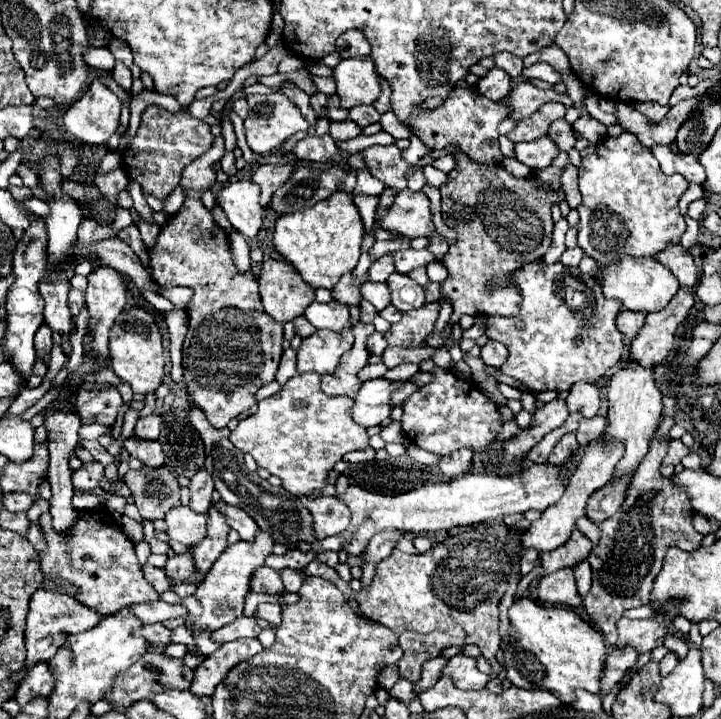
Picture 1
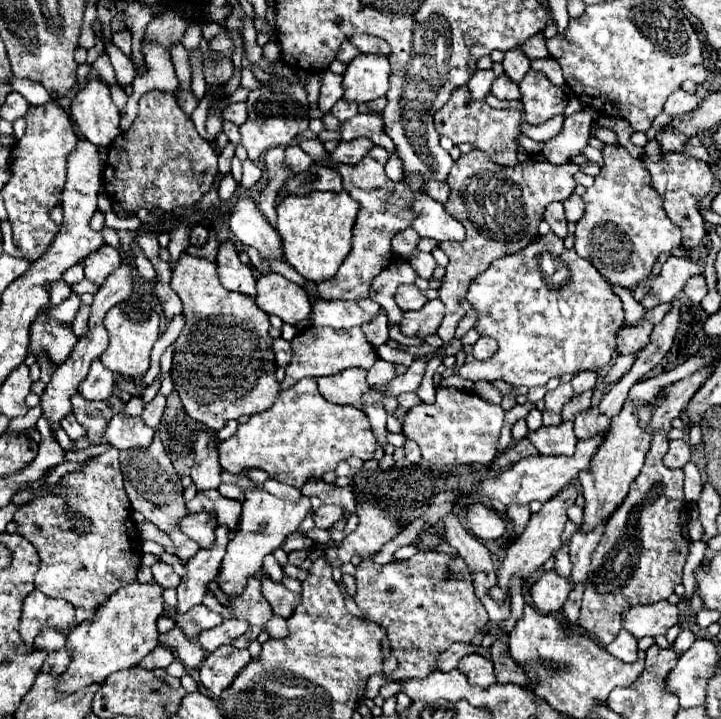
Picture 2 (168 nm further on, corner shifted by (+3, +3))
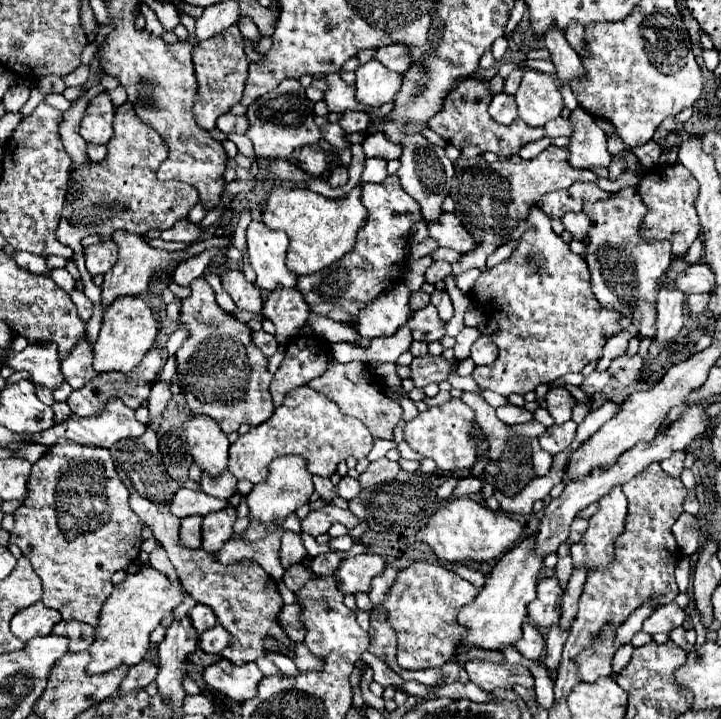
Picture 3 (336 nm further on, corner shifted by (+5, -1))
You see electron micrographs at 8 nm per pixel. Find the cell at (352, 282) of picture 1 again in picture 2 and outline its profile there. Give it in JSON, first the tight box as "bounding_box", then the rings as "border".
{"bounding_box":[298,139,414,299],"border":[[[306,139],[300,141],[298,147],[302,151],[308,151],[312,161],[324,161],[332,169],[336,169],[344,179],[344,189],[350,193],[352,199],[360,203],[360,211],[354,223],[354,237],[352,237],[352,253],[346,257],[346,261],[340,265],[334,279],[328,279],[328,283],[318,283],[318,297],[320,299],[366,299],[368,289],[372,285],[372,279],[392,263],[392,251],[390,251],[390,239],[398,233],[410,227],[410,221],[414,219],[414,213],[410,209],[412,191],[406,187],[404,181],[392,183],[386,173],[384,165],[388,161],[388,153],[382,147],[374,147],[358,165],[344,165],[334,163],[330,153],[324,149],[324,143],[318,139]]]}

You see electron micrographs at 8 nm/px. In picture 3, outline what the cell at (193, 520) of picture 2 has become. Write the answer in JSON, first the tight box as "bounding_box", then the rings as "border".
{"bounding_box":[202,503,236,553],"border":[[[232,503],[218,513],[208,513],[202,525],[202,549],[216,553],[224,547],[224,543],[232,541],[234,535],[234,521],[236,521],[236,507]]]}

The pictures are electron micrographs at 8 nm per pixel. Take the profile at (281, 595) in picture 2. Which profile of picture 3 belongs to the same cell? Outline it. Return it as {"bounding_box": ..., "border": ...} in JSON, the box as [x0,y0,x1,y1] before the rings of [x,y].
{"bounding_box":[280,605,306,643],"border":[[[284,605],[280,611],[280,625],[294,643],[304,643],[306,635],[306,627],[302,627],[300,613],[302,609],[298,605]]]}

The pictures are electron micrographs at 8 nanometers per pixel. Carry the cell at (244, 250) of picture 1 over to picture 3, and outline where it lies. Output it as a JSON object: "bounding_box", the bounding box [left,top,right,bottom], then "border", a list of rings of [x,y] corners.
{"bounding_box":[220,271,264,313],"border":[[[224,271],[220,275],[224,289],[232,297],[238,309],[246,309],[250,313],[260,313],[264,307],[264,297],[262,291],[254,285],[248,283],[242,275],[242,271]]]}

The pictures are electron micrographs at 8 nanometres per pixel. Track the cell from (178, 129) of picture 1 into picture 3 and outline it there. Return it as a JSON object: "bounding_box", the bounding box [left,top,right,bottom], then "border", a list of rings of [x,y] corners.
{"bounding_box":[56,103,198,345],"border":[[[124,103],[114,113],[114,137],[110,139],[106,159],[98,163],[86,163],[74,179],[78,179],[78,187],[82,187],[82,199],[78,203],[64,203],[62,217],[56,229],[56,237],[60,243],[74,251],[72,261],[76,263],[78,271],[82,273],[84,293],[94,303],[94,315],[86,325],[86,341],[92,345],[98,337],[104,307],[102,307],[102,289],[92,283],[90,273],[84,267],[84,253],[82,253],[82,237],[100,235],[112,237],[114,231],[126,229],[144,235],[150,229],[170,229],[176,221],[184,219],[188,211],[198,203],[198,191],[192,185],[180,181],[158,181],[156,169],[166,159],[168,147],[164,139],[152,131],[152,127],[144,125],[130,103]]]}

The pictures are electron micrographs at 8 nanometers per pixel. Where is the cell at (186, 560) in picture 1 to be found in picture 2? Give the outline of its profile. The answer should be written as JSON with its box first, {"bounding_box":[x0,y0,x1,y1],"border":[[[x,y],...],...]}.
{"bounding_box":[170,529,200,561],"border":[[[174,529],[174,531],[170,533],[170,539],[172,539],[174,547],[176,547],[176,557],[178,557],[180,561],[192,559],[192,555],[196,555],[196,551],[200,549],[200,545],[198,545],[196,541],[188,539],[188,537],[186,537],[184,533],[180,533],[178,529]]]}

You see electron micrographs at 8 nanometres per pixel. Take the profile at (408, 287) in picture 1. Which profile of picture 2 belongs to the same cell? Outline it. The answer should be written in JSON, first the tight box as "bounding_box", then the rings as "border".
{"bounding_box":[396,285,426,311],"border":[[[400,285],[396,289],[396,303],[402,311],[416,311],[426,303],[426,295],[416,285]]]}

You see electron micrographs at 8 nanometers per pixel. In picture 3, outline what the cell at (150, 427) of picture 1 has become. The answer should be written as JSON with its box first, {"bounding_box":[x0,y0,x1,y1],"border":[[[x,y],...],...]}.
{"bounding_box":[148,379,172,419],"border":[[[162,379],[152,385],[150,399],[148,399],[148,409],[150,409],[150,417],[152,417],[152,419],[158,417],[158,415],[164,411],[166,403],[170,401],[170,397],[172,397],[170,385],[172,385],[170,381],[162,381]]]}

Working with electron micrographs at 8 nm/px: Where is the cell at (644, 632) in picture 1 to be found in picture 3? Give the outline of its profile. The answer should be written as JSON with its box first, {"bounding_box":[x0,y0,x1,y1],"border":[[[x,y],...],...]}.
{"bounding_box":[642,603,686,635],"border":[[[668,603],[668,605],[656,607],[656,611],[644,621],[642,631],[650,633],[650,635],[654,635],[654,633],[670,633],[672,629],[682,625],[684,619],[686,619],[686,613],[676,603]]]}

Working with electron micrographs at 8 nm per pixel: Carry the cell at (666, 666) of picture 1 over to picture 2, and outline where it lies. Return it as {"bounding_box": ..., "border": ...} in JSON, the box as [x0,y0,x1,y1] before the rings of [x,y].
{"bounding_box":[672,629,696,655],"border":[[[684,629],[684,631],[678,635],[678,639],[674,641],[672,647],[674,647],[674,651],[676,651],[678,655],[682,655],[682,653],[684,653],[692,643],[694,643],[694,639],[696,639],[694,633],[692,633],[690,629]]]}

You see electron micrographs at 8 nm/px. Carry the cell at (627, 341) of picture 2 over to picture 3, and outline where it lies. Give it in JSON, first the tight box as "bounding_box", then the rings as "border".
{"bounding_box":[610,355,644,385],"border":[[[622,355],[618,359],[612,361],[610,365],[610,375],[616,377],[622,385],[632,385],[634,381],[638,381],[644,373],[644,365],[642,365],[642,357],[640,355],[634,355],[634,357],[628,357],[628,355]]]}

